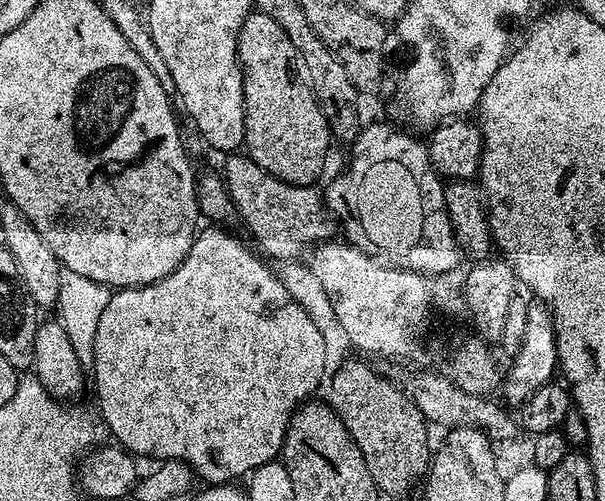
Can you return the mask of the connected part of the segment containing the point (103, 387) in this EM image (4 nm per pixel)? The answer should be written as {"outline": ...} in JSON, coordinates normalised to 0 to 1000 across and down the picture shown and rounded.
{"outline":[[[337,455],[324,471],[309,515],[273,557],[185,583],[180,613],[167,621],[167,639],[160,645],[160,671],[154,675],[154,717],[149,727],[157,735],[157,784],[164,790],[164,824],[170,830],[179,860],[197,878],[192,882],[202,894],[231,914],[236,910],[273,920],[302,920],[322,938],[324,950],[336,952],[336,946],[342,946],[355,952],[349,954],[354,966],[372,968],[379,956],[395,956],[388,952],[398,950],[402,936],[403,946],[413,948],[435,926],[453,922],[466,906],[481,826],[519,786],[514,782],[532,760],[536,766],[537,747],[542,743],[540,681],[534,675],[526,645],[488,603],[486,589],[468,571],[466,557],[440,529],[443,523],[413,487],[402,489],[398,475],[369,459],[374,455],[342,455],[349,457]]]}

